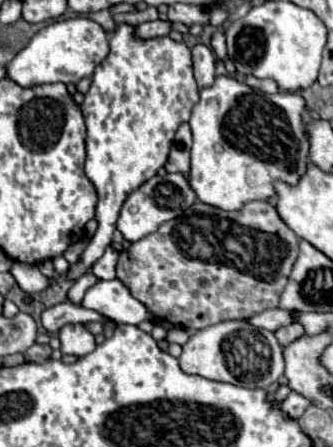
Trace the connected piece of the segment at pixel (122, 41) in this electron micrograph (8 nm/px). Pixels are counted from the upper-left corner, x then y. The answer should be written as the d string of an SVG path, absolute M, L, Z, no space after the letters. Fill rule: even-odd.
M129 23L115 25L109 39L111 51L95 69L91 89L81 103L87 125L85 175L99 195L95 217L99 227L79 261L69 267L67 279L71 281L87 273L113 243L115 223L125 197L165 165L177 127L189 121L191 109L199 101L189 47L171 37L141 39L135 31L137 27Z

